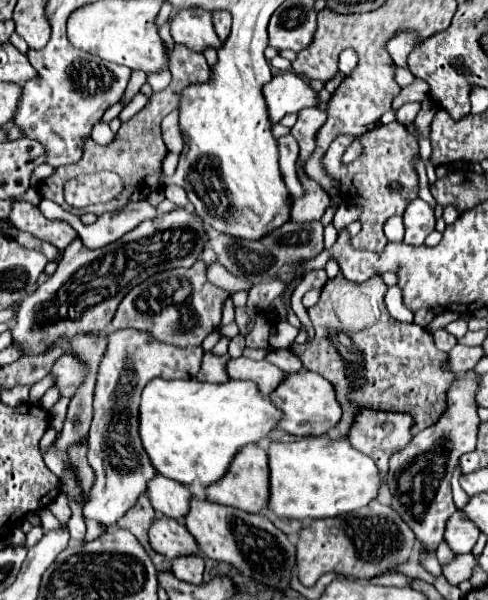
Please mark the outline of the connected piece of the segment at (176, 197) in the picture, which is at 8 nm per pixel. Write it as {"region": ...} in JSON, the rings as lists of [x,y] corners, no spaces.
{"region":[[[168,185],[164,191],[166,191],[166,199],[172,201],[172,203],[176,203],[178,207],[184,207],[184,205],[188,203],[188,197],[186,197],[186,193],[184,193],[180,187]]]}

